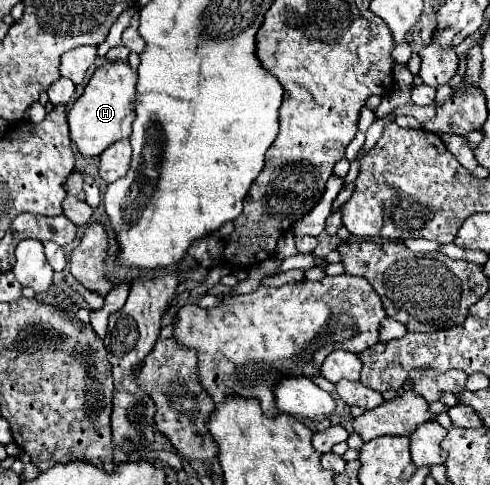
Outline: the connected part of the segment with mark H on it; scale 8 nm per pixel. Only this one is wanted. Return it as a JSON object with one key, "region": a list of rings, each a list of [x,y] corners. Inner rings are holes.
{"region":[[[106,63],[96,69],[84,93],[76,99],[76,103],[68,111],[70,139],[82,157],[86,159],[98,157],[106,147],[130,135],[130,127],[134,123],[136,81],[138,81],[136,71],[132,71],[130,65],[126,63]]]}

